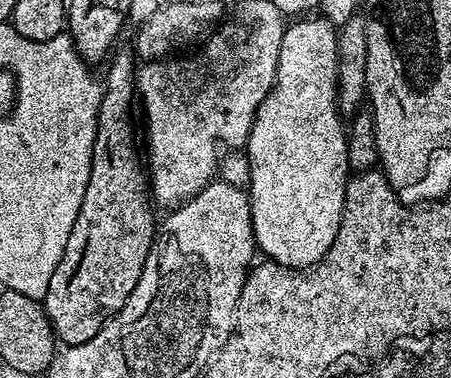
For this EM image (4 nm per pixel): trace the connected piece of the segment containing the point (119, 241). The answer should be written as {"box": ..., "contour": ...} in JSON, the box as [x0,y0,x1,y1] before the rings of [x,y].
{"box":[44,50,156,346],"contour":[[[122,50],[118,53],[115,51],[111,60],[102,82],[97,136],[93,142],[92,168],[89,169],[84,204],[80,204],[80,216],[76,216],[76,224],[72,224],[72,236],[68,236],[68,248],[64,248],[64,256],[60,256],[60,264],[56,264],[52,280],[48,280],[48,292],[44,299],[54,337],[66,346],[92,340],[103,324],[116,312],[120,312],[120,308],[124,308],[128,296],[132,296],[132,288],[136,288],[136,280],[140,280],[140,272],[144,272],[144,264],[156,233],[155,207],[152,205],[140,150],[136,148],[129,114],[136,98],[136,58],[130,50]]]}

